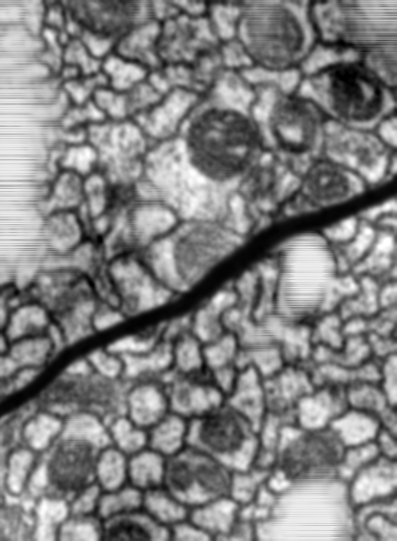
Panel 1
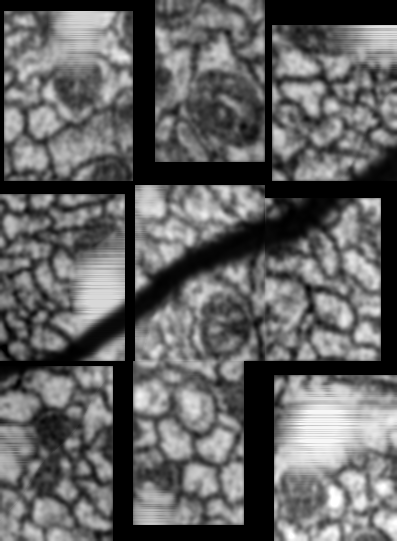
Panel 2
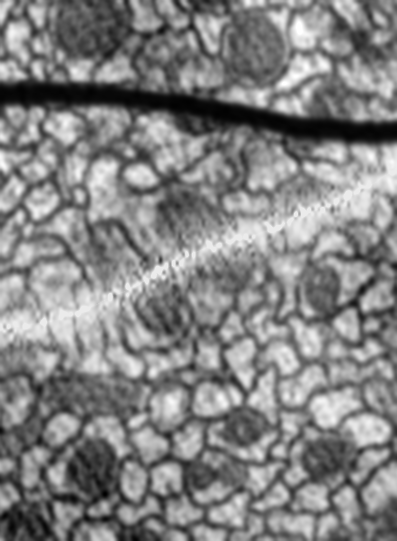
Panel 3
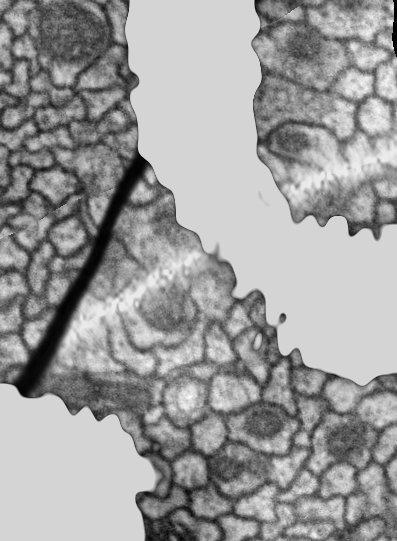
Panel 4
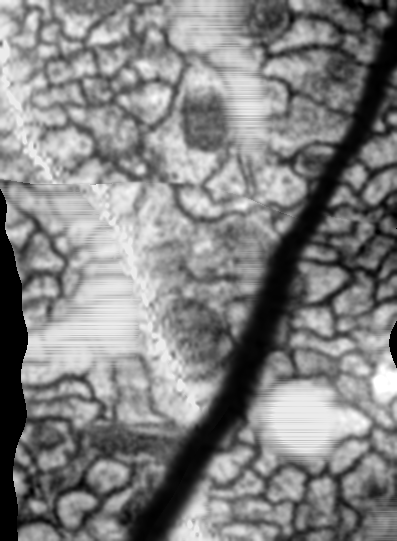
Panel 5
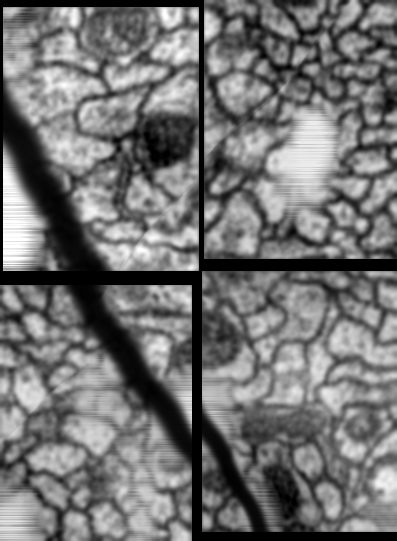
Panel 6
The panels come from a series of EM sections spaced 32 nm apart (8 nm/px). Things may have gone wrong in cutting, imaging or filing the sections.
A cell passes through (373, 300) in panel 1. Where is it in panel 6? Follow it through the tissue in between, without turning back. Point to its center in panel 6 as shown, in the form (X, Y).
(66, 308)

